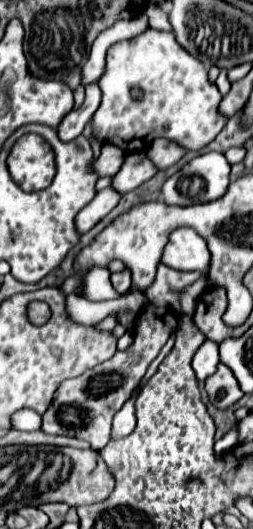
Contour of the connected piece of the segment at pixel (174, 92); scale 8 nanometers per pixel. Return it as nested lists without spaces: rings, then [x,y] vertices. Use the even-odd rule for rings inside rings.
[[[147,28],[141,36],[115,44],[109,50],[107,68],[99,86],[103,98],[91,118],[93,136],[101,144],[121,148],[125,154],[147,150],[155,138],[171,140],[185,150],[201,150],[229,122],[219,112],[223,96],[207,78],[207,68],[181,48],[171,32]],[[133,88],[139,88],[143,96],[133,98]]]

